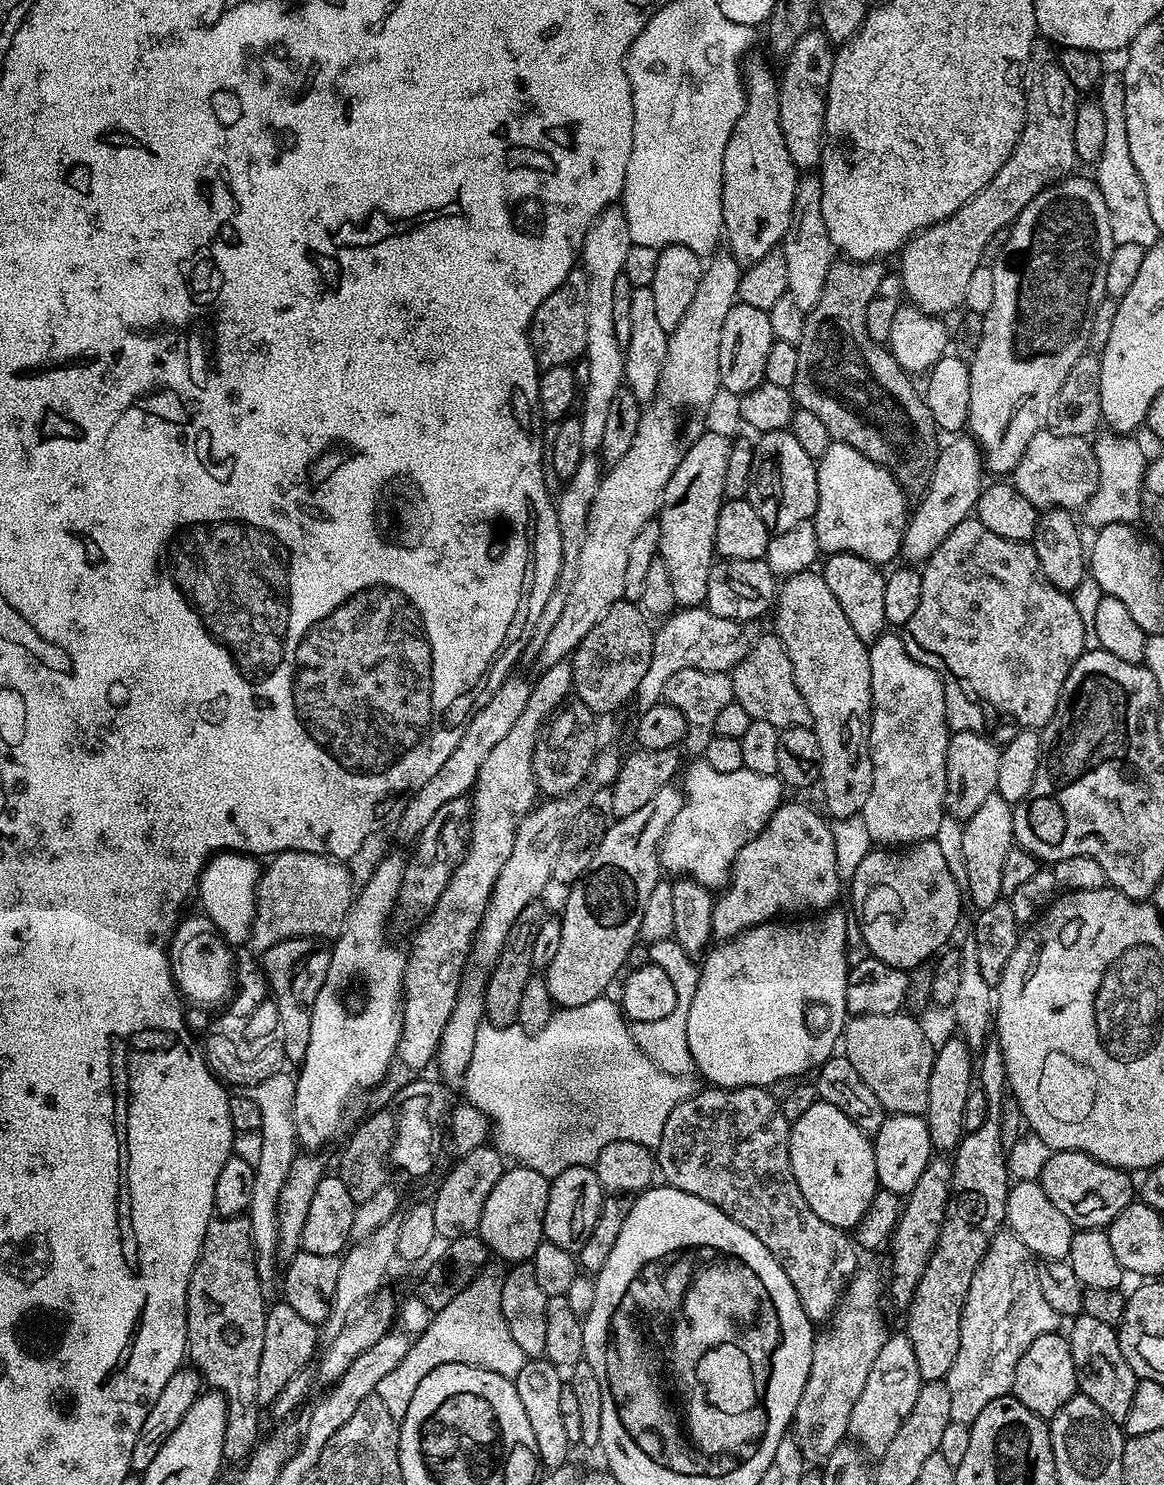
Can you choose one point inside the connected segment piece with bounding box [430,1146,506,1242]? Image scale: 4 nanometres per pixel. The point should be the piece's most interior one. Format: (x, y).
(457, 1207)

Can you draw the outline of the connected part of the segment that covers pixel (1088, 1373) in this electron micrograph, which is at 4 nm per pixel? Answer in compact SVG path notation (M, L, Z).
M1083 1314L1071 1321L1072 1329L1066 1332L1070 1354L1074 1358L1076 1371L1076 1387L1079 1395L1090 1398L1111 1420L1122 1422L1126 1414L1130 1414L1130 1406L1134 1402L1134 1390L1138 1378L1134 1370L1122 1355L1122 1346L1118 1346L1116 1328L1106 1326L1106 1322L1097 1322Z

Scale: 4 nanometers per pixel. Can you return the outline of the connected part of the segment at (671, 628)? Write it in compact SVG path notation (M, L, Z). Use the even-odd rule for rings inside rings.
M707 607L683 608L667 617L653 633L654 650L651 652L650 667L638 684L634 697L637 713L650 710L658 704L670 676L679 670L700 669L707 672L728 672L735 668L752 648L757 637L753 625L745 621L720 618L710 614Z

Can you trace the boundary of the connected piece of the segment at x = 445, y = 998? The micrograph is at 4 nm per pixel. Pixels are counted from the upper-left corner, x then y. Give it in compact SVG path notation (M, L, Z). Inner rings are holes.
M563 660L539 674L541 676L532 684L530 702L526 702L518 722L511 727L506 738L494 746L478 770L475 787L470 792L471 812L466 828L464 861L461 864L459 861L453 867L450 882L446 882L446 888L423 917L424 925L416 932L412 952L410 948L407 953L400 1044L388 1075L371 1089L373 1105L389 1104L399 1088L417 1079L423 1073L420 1071L433 1063L442 1030L446 1028L450 1010L458 998L460 982L470 962L472 942L480 928L484 911L488 908L494 882L498 882L498 874L502 874L502 866L506 866L506 858L510 858L510 850L514 850L518 826L537 803L538 789L532 777L532 751L541 739L542 729L549 723L550 717L569 699L572 692L572 666L568 660Z

